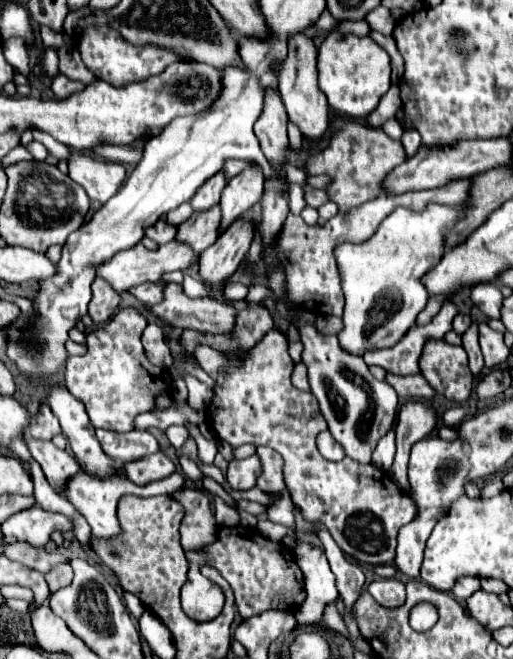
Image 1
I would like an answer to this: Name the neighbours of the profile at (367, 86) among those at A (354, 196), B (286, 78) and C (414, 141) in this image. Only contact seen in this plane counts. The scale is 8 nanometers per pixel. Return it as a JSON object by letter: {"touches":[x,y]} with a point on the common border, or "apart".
{"A":{"touches":[345,117]},"B":{"touches":[317,83]},"C":"apart"}

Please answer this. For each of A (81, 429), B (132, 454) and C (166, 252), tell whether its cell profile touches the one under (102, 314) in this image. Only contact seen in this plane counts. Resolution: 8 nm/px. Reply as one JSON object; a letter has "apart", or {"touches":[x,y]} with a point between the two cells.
{"A":"apart","B":"apart","C":{"touches":[108,283]}}

